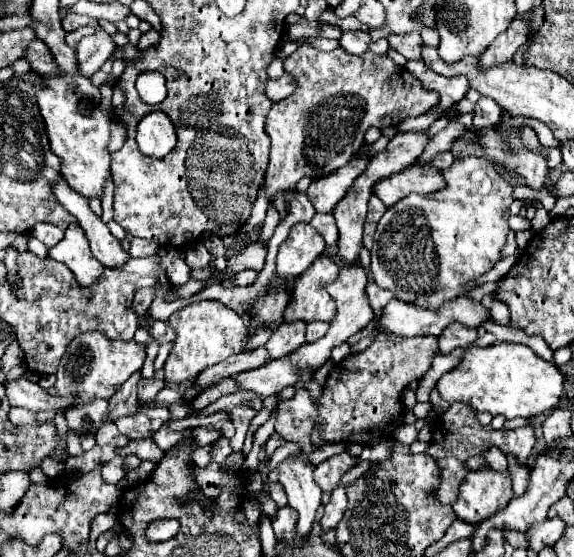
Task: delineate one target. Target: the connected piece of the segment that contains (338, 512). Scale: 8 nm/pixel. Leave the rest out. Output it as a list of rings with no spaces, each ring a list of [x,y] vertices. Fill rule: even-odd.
[[[338,485],[334,491],[332,491],[332,499],[330,503],[324,507],[324,517],[320,519],[320,525],[322,525],[322,533],[328,531],[328,529],[334,529],[338,525],[338,521],[342,519],[344,515],[344,509],[346,509],[346,485]]]

